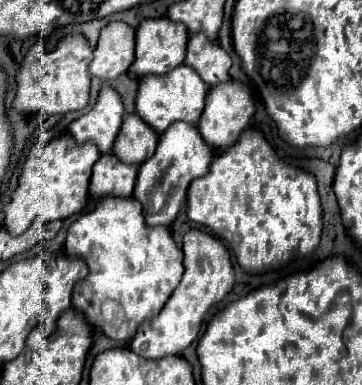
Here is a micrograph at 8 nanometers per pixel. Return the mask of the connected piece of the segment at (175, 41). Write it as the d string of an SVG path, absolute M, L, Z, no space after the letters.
M168 18L142 20L136 30L136 58L130 72L136 76L166 74L180 66L186 56L188 30Z

